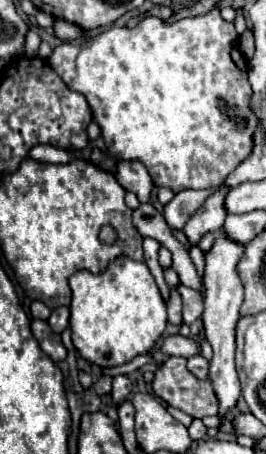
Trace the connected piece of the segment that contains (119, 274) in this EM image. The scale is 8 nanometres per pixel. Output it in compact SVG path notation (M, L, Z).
M116 258L110 262L108 270L102 274L92 274L88 270L80 270L70 278L72 288L72 304L70 304L70 330L72 342L82 358L94 362L98 366L120 366L130 362L140 354L148 354L154 344L160 340L166 330L166 302L160 296L160 290L144 262L136 262L132 258Z

